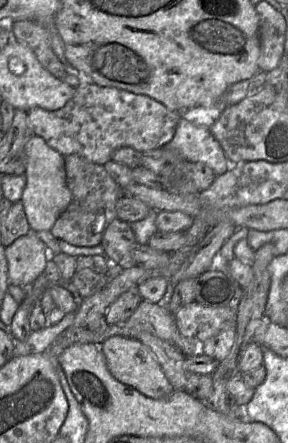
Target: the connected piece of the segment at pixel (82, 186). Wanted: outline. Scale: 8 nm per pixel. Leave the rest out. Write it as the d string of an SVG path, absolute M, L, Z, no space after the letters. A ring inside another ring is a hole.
M76 154L64 156L67 185L72 199L60 214L50 233L58 240L73 246L94 247L101 244L109 224L118 219L116 203L123 196L123 188L108 174L103 165L92 163Z

